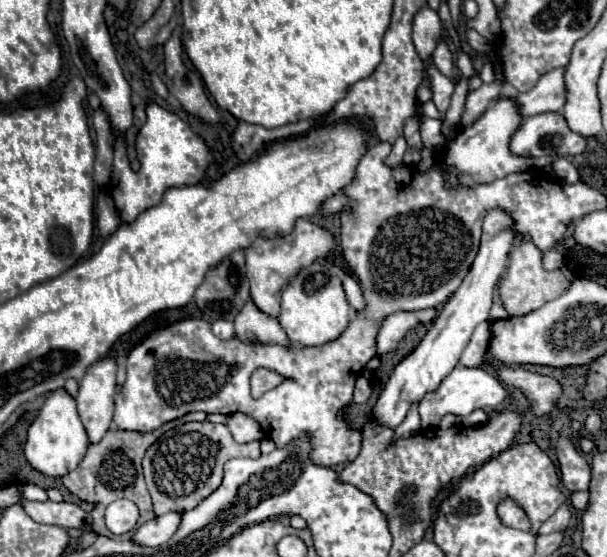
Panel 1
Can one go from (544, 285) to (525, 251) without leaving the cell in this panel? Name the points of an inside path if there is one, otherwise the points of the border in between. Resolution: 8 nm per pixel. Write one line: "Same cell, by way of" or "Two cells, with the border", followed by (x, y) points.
Same cell, by way of (537, 275)

